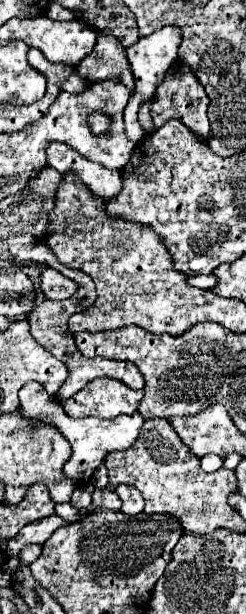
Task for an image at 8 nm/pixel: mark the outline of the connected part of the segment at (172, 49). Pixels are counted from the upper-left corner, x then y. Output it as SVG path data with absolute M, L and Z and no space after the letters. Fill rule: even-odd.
M166 25L154 33L150 33L150 37L140 37L134 45L130 45L126 49L128 53L128 61L132 65L132 73L134 73L134 81L136 81L136 93L130 97L126 109L124 109L124 123L126 123L126 135L130 141L138 143L144 135L144 129L140 127L138 119L136 119L136 113L138 113L138 107L150 99L154 95L154 89L156 85L164 79L164 73L168 71L168 67L176 61L178 57L178 45L182 41L182 33L180 29L174 29L172 25Z

